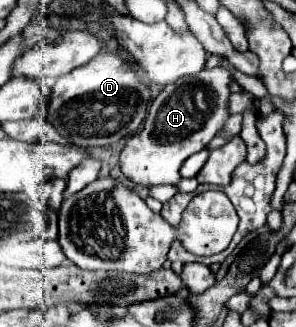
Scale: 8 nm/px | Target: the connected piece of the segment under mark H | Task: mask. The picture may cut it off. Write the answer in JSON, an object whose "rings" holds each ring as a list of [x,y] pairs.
{"rings":[[[225,67],[203,69],[195,75],[185,75],[175,83],[165,85],[149,107],[143,131],[133,135],[121,151],[121,171],[133,181],[147,187],[161,183],[177,185],[181,181],[179,169],[187,157],[199,153],[209,141],[223,131],[229,119],[229,97],[233,73]]]}

